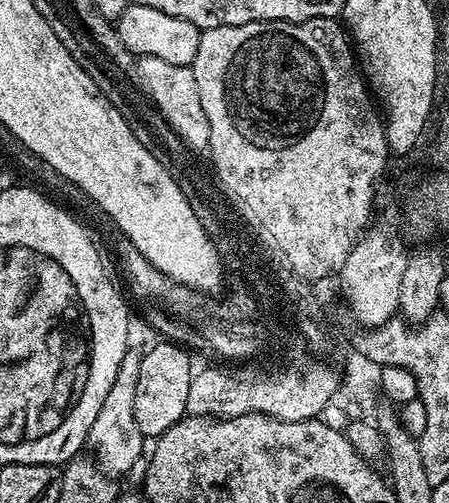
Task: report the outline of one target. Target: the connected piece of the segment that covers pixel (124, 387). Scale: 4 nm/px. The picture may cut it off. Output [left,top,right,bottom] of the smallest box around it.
[87,349,144,476]

